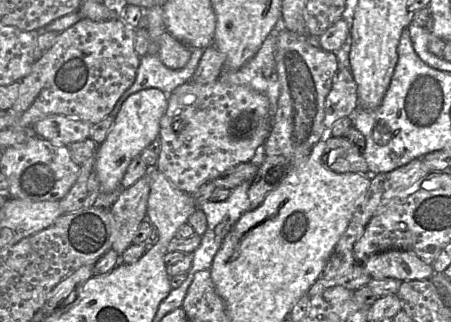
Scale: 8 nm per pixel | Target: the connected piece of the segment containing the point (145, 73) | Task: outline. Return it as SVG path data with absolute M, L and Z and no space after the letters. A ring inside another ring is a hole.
M194 48L191 50L188 63L178 70L166 67L158 55L145 54L140 57L135 81L121 98L120 104L123 104L130 95L144 89L158 88L165 94L170 94L178 86L190 81L205 49Z

